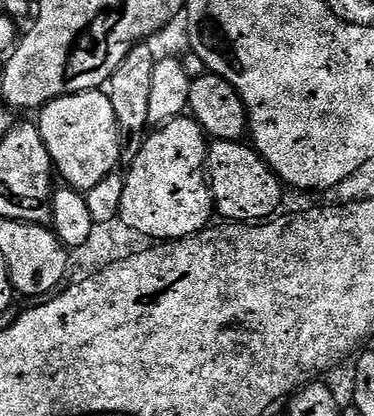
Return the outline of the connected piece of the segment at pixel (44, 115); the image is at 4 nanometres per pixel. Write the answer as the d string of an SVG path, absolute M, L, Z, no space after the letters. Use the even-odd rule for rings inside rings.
M99 89L96 91L81 91L80 93L76 93L75 95L61 95L59 99L51 99L45 107L41 108L41 110L37 112L37 115L38 117L36 117L36 124L38 126L41 137L43 137L44 145L47 146L48 153L51 155L53 170L57 172L59 176L60 174L62 174L62 179L64 182L66 182L63 184L65 184L67 188L87 193L88 191L92 190L94 186L99 185L100 181L119 170L119 159L121 157L121 141L117 131L115 110L112 109L112 103L109 101L109 97L105 90Z

